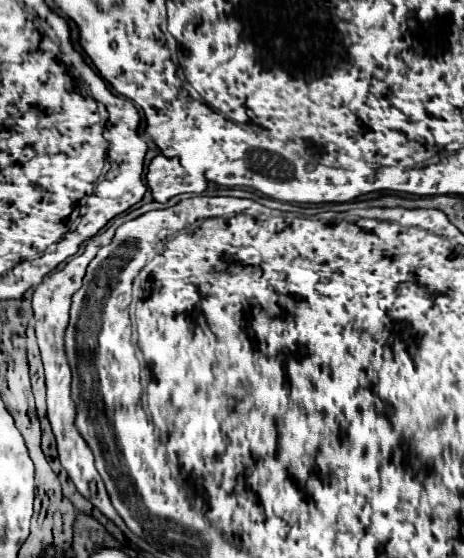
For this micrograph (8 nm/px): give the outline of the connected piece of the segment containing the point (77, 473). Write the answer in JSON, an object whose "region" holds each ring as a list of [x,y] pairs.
{"region":[[[186,194],[178,195],[171,198],[166,204],[152,201],[144,204],[140,208],[128,211],[114,218],[110,227],[95,235],[93,239],[87,241],[85,251],[77,257],[73,257],[61,271],[55,271],[51,275],[47,275],[43,279],[43,283],[33,291],[33,313],[35,313],[35,333],[37,333],[37,343],[39,343],[39,351],[41,351],[41,359],[43,359],[43,367],[45,367],[45,385],[47,385],[47,419],[53,427],[53,435],[57,439],[57,451],[59,451],[59,461],[63,465],[63,469],[67,471],[69,479],[75,483],[77,491],[93,503],[93,507],[97,507],[107,519],[111,519],[123,533],[127,533],[127,525],[123,523],[123,519],[119,517],[119,513],[113,509],[113,505],[109,503],[109,495],[105,491],[103,479],[95,469],[93,463],[93,453],[89,449],[89,445],[85,443],[85,439],[81,437],[81,433],[75,427],[75,417],[77,417],[77,405],[71,397],[71,367],[67,361],[67,353],[65,353],[65,329],[69,325],[69,307],[71,307],[71,297],[73,293],[81,287],[81,279],[85,275],[85,269],[89,265],[89,261],[97,255],[97,251],[107,245],[115,234],[116,229],[123,223],[133,220],[151,209],[164,209],[174,206],[181,200],[189,197]]]}

